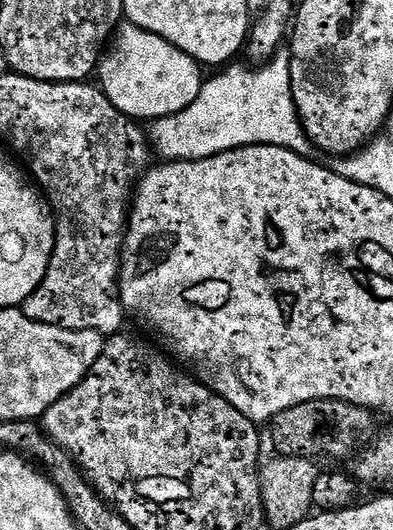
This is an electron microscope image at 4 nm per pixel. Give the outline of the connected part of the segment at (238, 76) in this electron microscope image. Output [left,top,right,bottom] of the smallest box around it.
[158,54,309,161]

